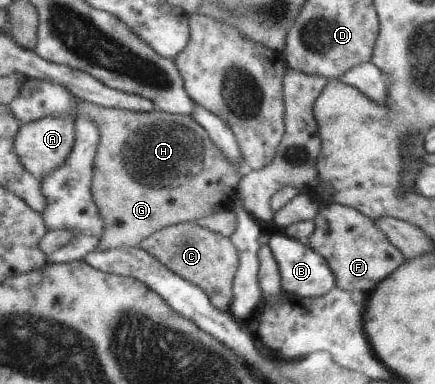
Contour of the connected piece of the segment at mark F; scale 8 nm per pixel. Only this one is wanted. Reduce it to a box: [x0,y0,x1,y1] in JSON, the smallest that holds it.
[309,204,405,292]

